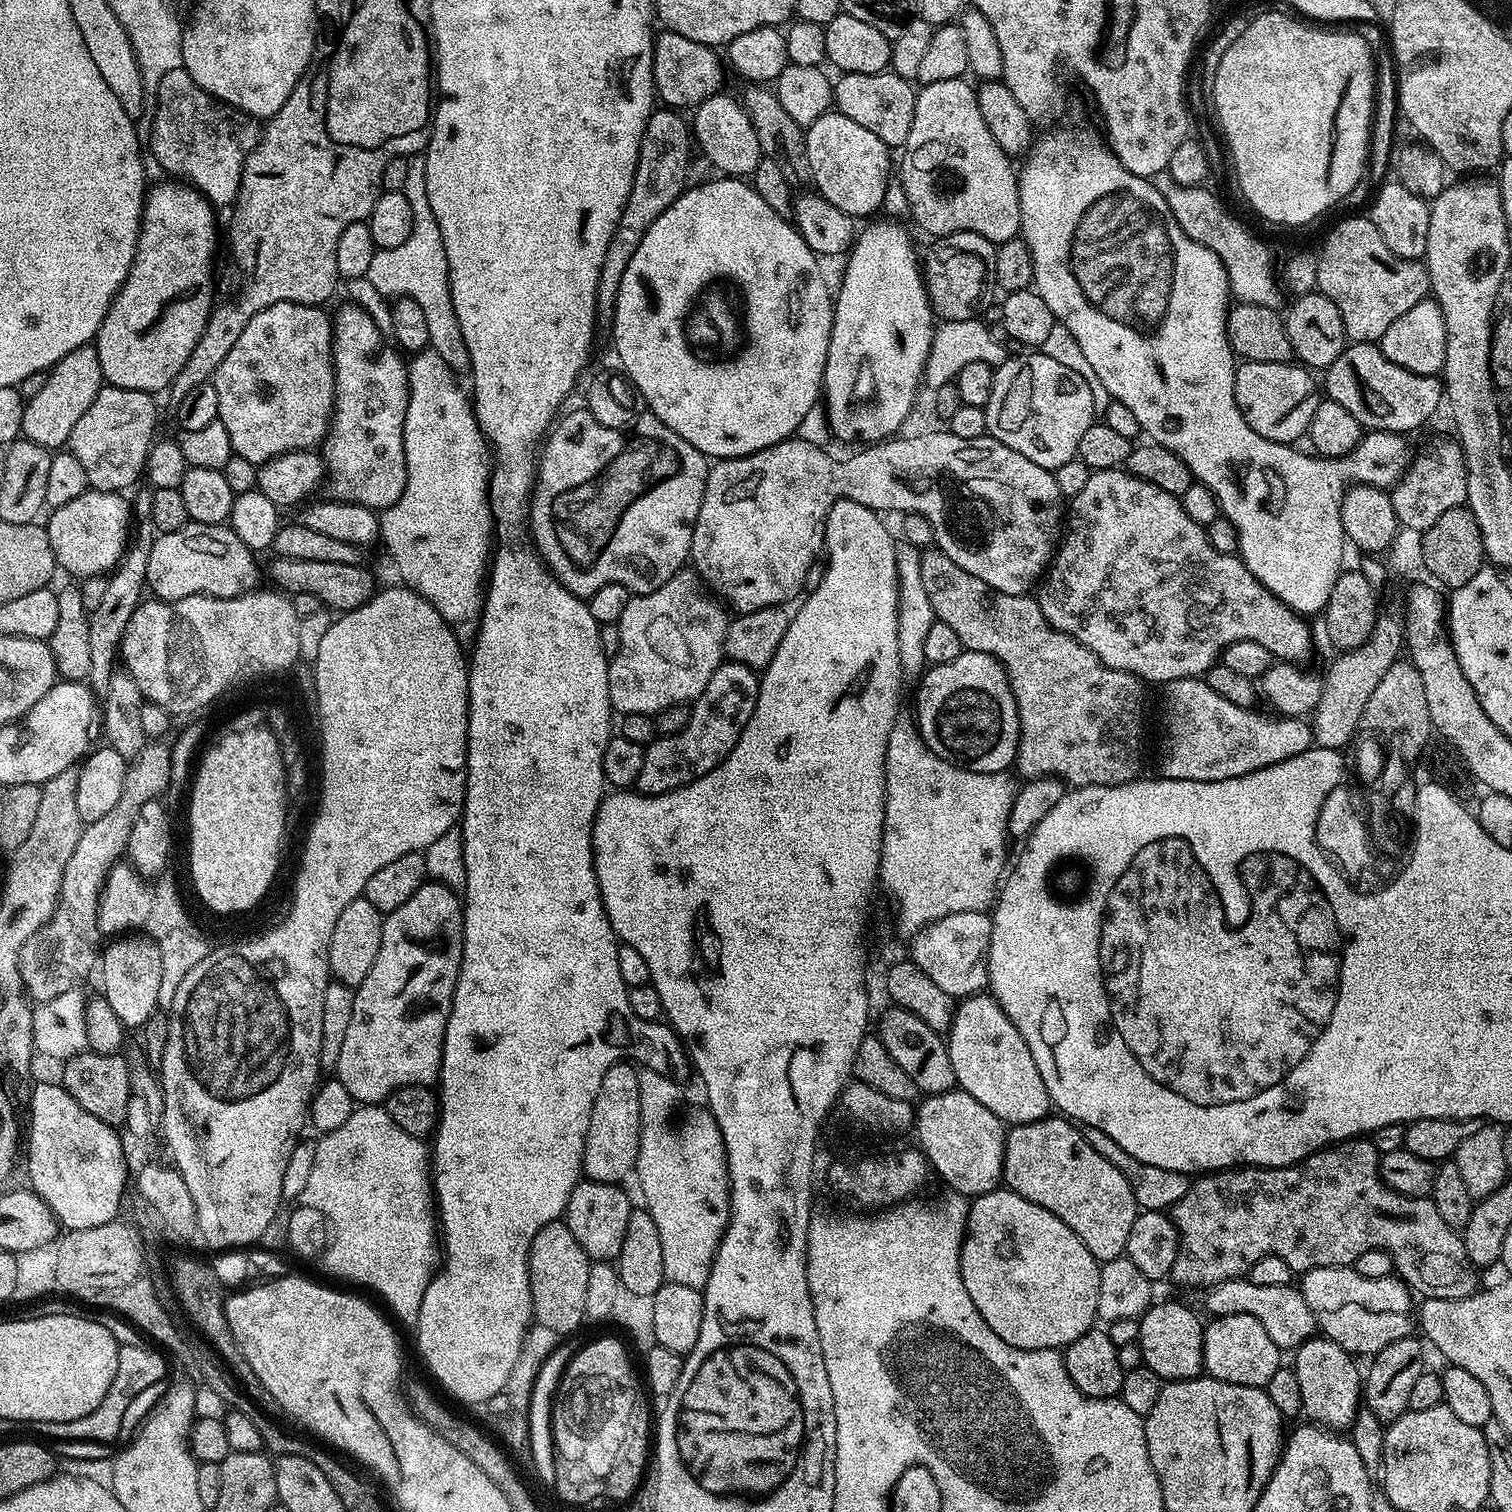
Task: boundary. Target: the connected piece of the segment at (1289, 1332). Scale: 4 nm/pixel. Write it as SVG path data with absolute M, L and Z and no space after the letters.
M1247 1278L1227 1280L1207 1289L1204 1300L1206 1307L1212 1311L1213 1317L1233 1316L1234 1314L1250 1314L1250 1318L1258 1318L1266 1334L1270 1334L1278 1347L1282 1350L1295 1350L1301 1344L1317 1335L1318 1325L1310 1306L1306 1306L1306 1298L1299 1287L1286 1286L1254 1286Z

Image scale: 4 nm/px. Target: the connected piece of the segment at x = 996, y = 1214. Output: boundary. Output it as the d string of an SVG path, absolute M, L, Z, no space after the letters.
M1007 1186L995 1188L993 1192L982 1194L971 1201L968 1209L966 1235L960 1246L962 1282L966 1286L966 1294L970 1294L970 1302L974 1302L978 1314L982 1316L986 1326L990 1326L990 1330L994 1330L994 1334L998 1334L998 1338L1002 1338L1002 1342L1006 1342L1010 1346L1022 1350L1046 1350L1047 1348L1063 1350L1078 1338L1082 1338L1082 1334L1086 1334L1092 1329L1098 1320L1096 1311L1098 1310L1100 1265L1101 1261L1096 1260L1094 1254L1090 1254L1090 1250L1086 1250L1086 1246L1082 1246L1082 1238L1078 1238L1078 1234L1074 1234L1074 1230L1070 1230L1070 1226L1066 1226L1066 1222L1062 1222L1062 1218L1054 1218L1054 1214L1050 1214L1050 1210L1042 1210L1042 1206L1034 1206L1034 1202L1026 1202L1026 1198L1022 1198L1022 1194L1011 1192Z

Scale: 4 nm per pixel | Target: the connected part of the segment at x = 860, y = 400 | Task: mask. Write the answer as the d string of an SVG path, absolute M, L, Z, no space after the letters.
M888 222L892 224L872 224L868 229L861 231L859 235L857 235L850 251L847 253L846 261L848 260L848 265L844 268L844 285L840 288L840 293L837 291L834 296L834 315L832 318L832 333L830 334L830 346L828 347L828 357L826 358L826 370L824 371L824 386L822 389L822 404L826 409L828 414L828 427L830 429L831 435L833 437L837 436L840 440L861 440L859 443L861 445L867 446L873 442L883 442L889 438L895 437L897 433L901 431L900 427L904 424L904 419L907 418L908 415L912 412L912 399L916 396L916 387L922 384L924 379L924 368L927 366L927 358L931 352L931 344L933 338L934 331L934 323L932 324L932 320L934 321L934 309L932 307L931 299L928 295L928 285L926 283L926 277L922 271L921 265L918 263L918 256L916 260L916 252L912 249L912 236L907 232L906 229L903 228L903 223L900 222Z

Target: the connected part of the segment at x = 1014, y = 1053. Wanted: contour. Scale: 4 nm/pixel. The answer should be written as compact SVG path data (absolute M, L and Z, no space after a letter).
M991 994L965 996L955 1005L946 1043L959 1091L978 1098L1005 1125L1038 1122L1049 1115L1053 1102L1038 1066L1034 1066L1034 1054Z

